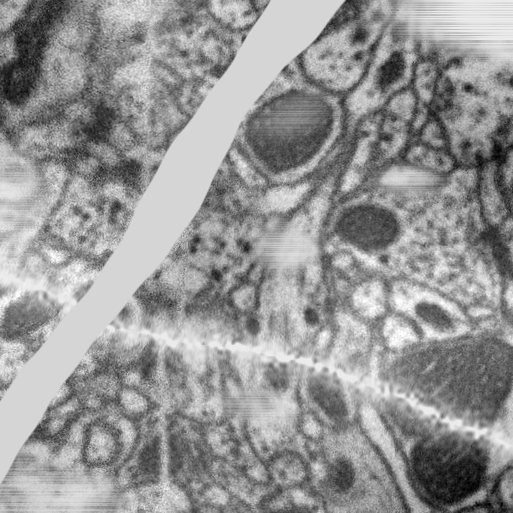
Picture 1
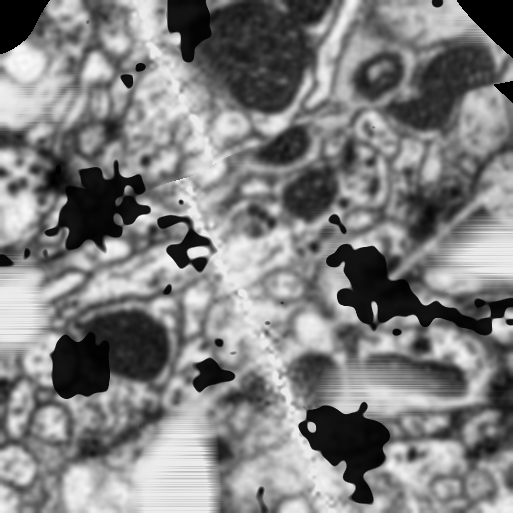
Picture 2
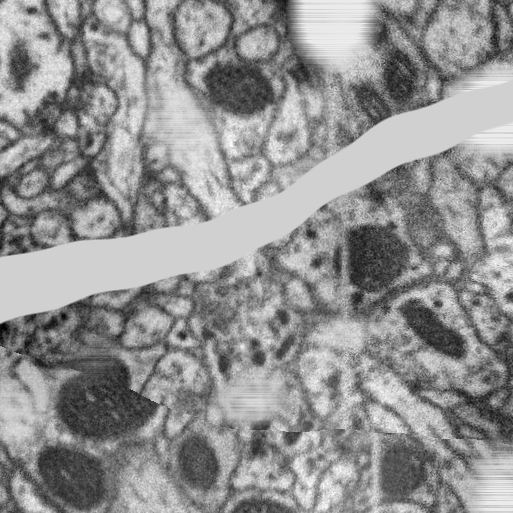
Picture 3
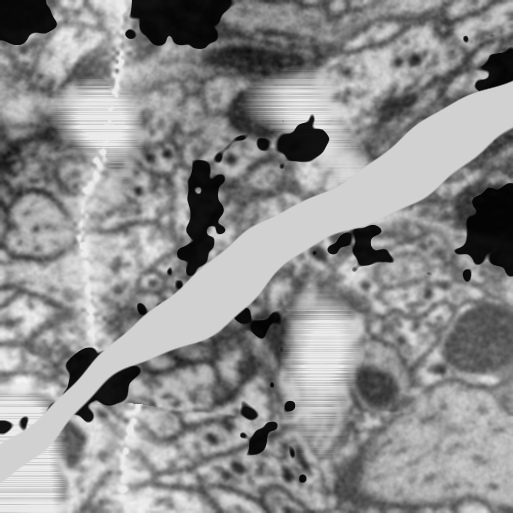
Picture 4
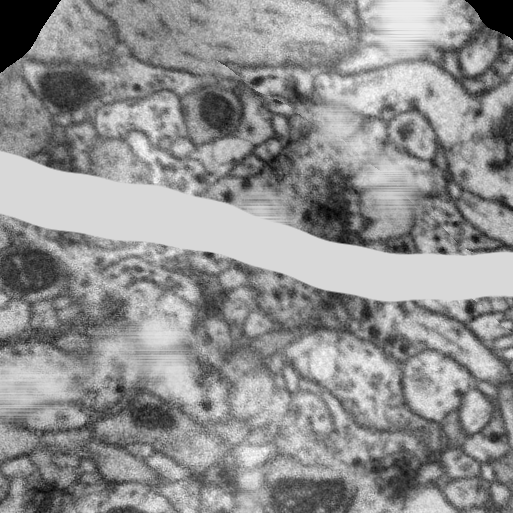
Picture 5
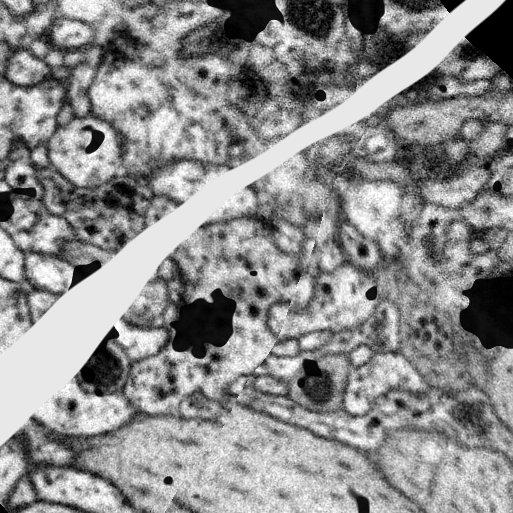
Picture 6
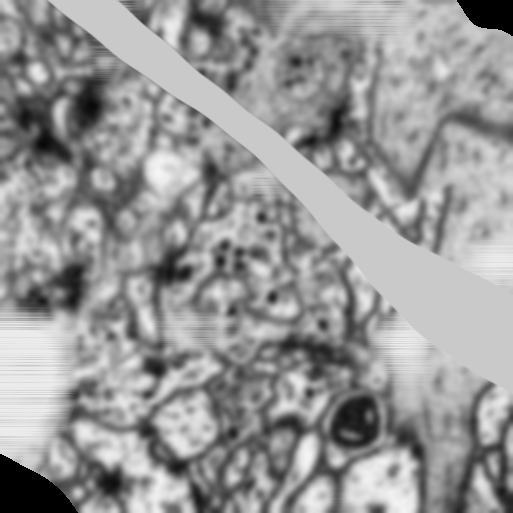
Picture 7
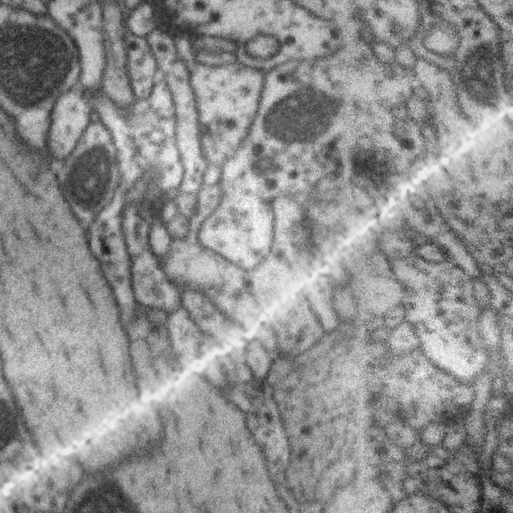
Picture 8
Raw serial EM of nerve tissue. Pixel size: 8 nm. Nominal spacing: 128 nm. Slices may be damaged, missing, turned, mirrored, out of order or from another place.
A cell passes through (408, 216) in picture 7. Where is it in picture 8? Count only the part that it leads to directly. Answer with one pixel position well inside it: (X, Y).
(185, 337)

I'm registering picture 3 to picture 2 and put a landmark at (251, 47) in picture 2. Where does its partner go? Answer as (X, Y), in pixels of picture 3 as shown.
(100, 406)

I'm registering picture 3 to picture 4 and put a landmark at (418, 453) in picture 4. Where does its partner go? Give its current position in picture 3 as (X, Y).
(139, 472)

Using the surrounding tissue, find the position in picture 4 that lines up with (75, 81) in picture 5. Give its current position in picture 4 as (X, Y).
(490, 336)

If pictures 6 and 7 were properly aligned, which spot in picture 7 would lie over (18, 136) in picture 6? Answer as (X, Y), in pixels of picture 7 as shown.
(182, 496)

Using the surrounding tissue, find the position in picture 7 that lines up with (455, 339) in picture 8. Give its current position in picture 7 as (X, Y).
(120, 95)

